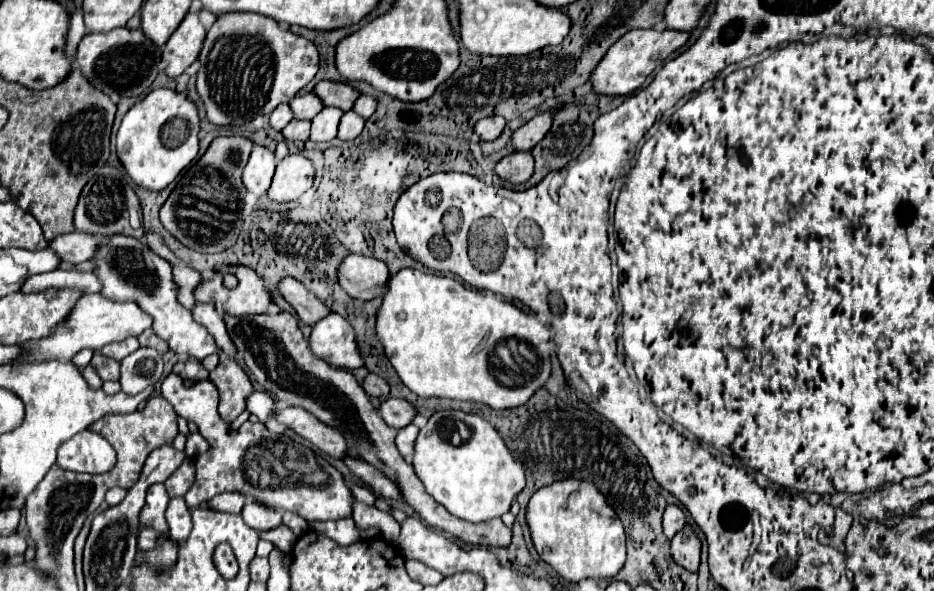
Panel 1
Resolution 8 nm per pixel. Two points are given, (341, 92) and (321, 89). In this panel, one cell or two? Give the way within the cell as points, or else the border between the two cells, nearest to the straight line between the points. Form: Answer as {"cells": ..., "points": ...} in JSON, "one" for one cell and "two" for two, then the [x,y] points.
{"cells":"one","points":[[332,86]]}

